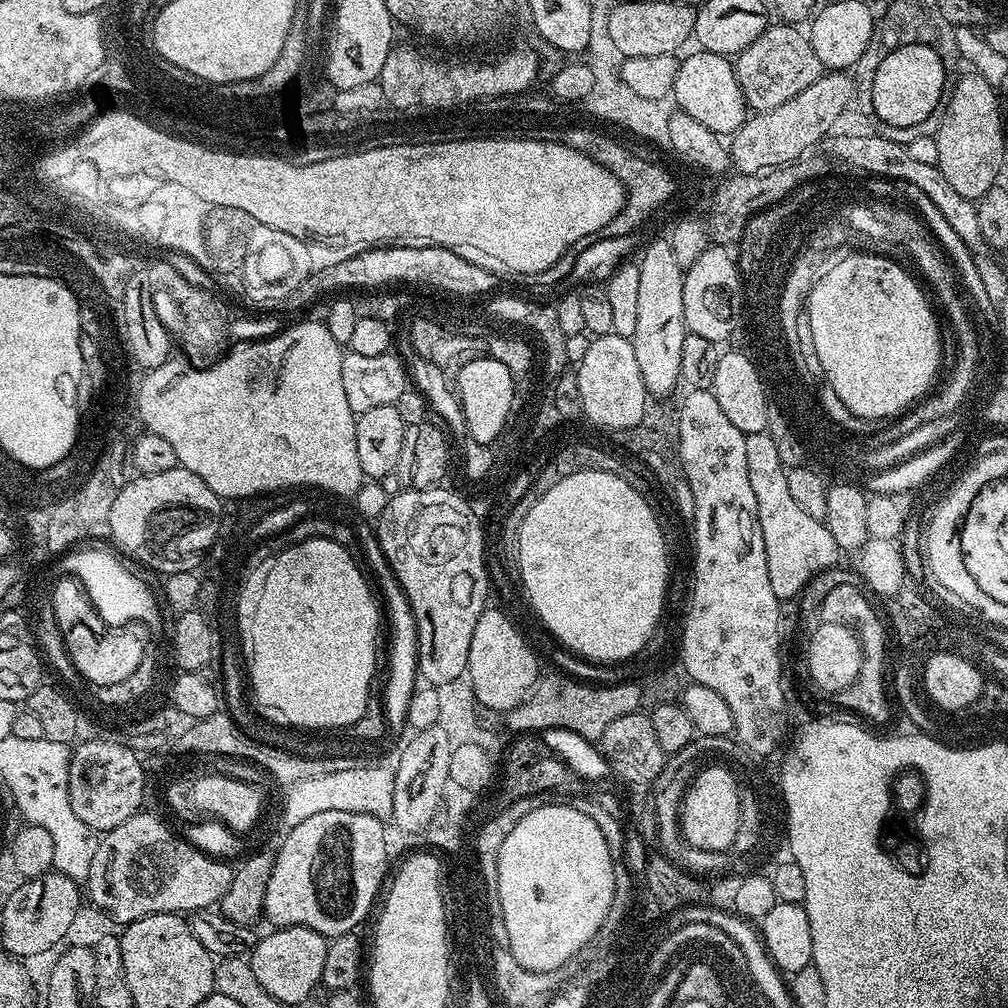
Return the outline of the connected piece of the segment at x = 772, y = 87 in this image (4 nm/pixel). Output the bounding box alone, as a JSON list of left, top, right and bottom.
[734,22,822,113]

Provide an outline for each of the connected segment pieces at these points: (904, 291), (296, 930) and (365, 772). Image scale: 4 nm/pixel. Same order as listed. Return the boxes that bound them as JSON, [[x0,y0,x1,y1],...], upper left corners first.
[[807,252,940,422],[250,926,329,1006],[285,768,394,829]]

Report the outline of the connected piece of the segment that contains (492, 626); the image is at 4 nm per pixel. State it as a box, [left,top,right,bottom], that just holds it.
[467,610,542,714]

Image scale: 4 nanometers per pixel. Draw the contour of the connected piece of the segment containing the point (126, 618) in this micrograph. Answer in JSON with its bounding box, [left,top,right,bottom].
[62,546,160,629]

